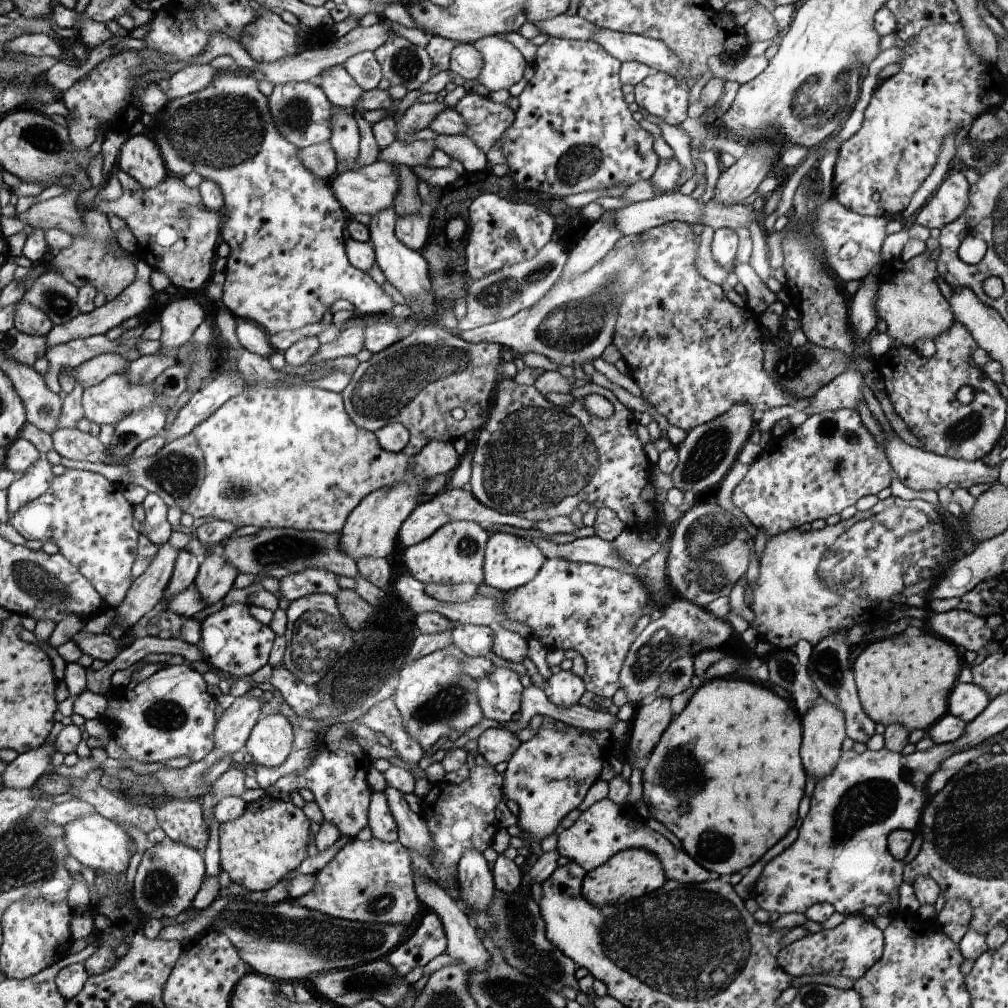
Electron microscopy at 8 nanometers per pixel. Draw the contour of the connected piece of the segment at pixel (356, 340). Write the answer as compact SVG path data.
M350 326L346 328L334 342L321 344L319 350L311 357L309 363L330 361L347 355L356 355L363 349L364 327Z

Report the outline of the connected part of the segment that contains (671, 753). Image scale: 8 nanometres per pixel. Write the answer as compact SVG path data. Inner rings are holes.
M720 678L708 682L703 682L702 686L696 690L690 703L682 710L676 720L672 721L668 729L663 733L657 746L651 753L651 758L643 769L642 785L644 787L641 807L647 817L652 817L662 823L678 840L682 843L683 851L687 853L695 862L706 870L713 872L715 876L724 874L733 875L743 868L752 867L780 840L788 834L792 826L796 826L798 818L798 804L804 798L804 784L806 784L806 772L800 760L800 744L802 736L800 734L801 720L798 720L796 712L776 694L770 690L744 682L738 678ZM680 802L688 802L692 810L688 810L684 816L678 814Z

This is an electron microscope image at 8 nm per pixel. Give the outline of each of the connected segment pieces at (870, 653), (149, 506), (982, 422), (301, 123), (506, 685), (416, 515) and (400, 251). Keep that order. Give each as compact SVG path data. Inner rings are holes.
M923 632L920 636L901 633L885 640L873 640L854 660L852 670L862 709L873 722L881 723L884 727L897 723L908 731L928 731L949 713L950 697L964 666L962 652L958 648L933 634Z
M149 493L141 504L146 511L143 524L147 538L157 547L167 544L173 532L167 520L167 505L155 493Z
M954 322L947 332L936 338L935 343L936 354L928 358L920 356L913 346L895 344L886 354L875 358L886 395L898 416L908 425L908 430L924 443L923 450L954 459L983 460L999 444L1005 432L1007 400L1000 395L997 385L974 363L972 354L978 348L977 343L962 324ZM962 386L970 386L975 393L970 404L961 404L956 399L956 393Z
M310 81L276 85L269 97L269 106L281 133L300 150L331 138L331 110L336 108L327 100L326 92Z
M493 665L488 676L476 682L485 718L503 724L512 721L512 716L522 710L522 684L514 670Z
M446 488L440 494L433 497L430 501L420 503L414 513L403 523L402 529L399 531L398 543L406 548L419 544L428 538L431 538L439 529L455 521L473 521L479 524L500 524L509 525L521 529L532 529L536 527L534 521L517 516L502 515L496 510L487 508L480 503L471 492L463 489Z
M392 207L372 215L372 222L370 222L368 228L369 243L375 251L375 263L384 273L388 283L393 285L404 296L410 298L410 294L420 294L424 291L428 294L430 293L431 282L428 277L426 260L422 258L418 251L407 248L395 236L395 223L398 218Z

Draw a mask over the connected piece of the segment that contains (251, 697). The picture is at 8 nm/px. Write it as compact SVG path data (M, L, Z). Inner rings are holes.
M260 685L247 695L236 698L228 710L222 712L214 729L214 748L222 755L233 755L249 741L250 732L254 732L259 723L261 698L268 697L266 688Z

